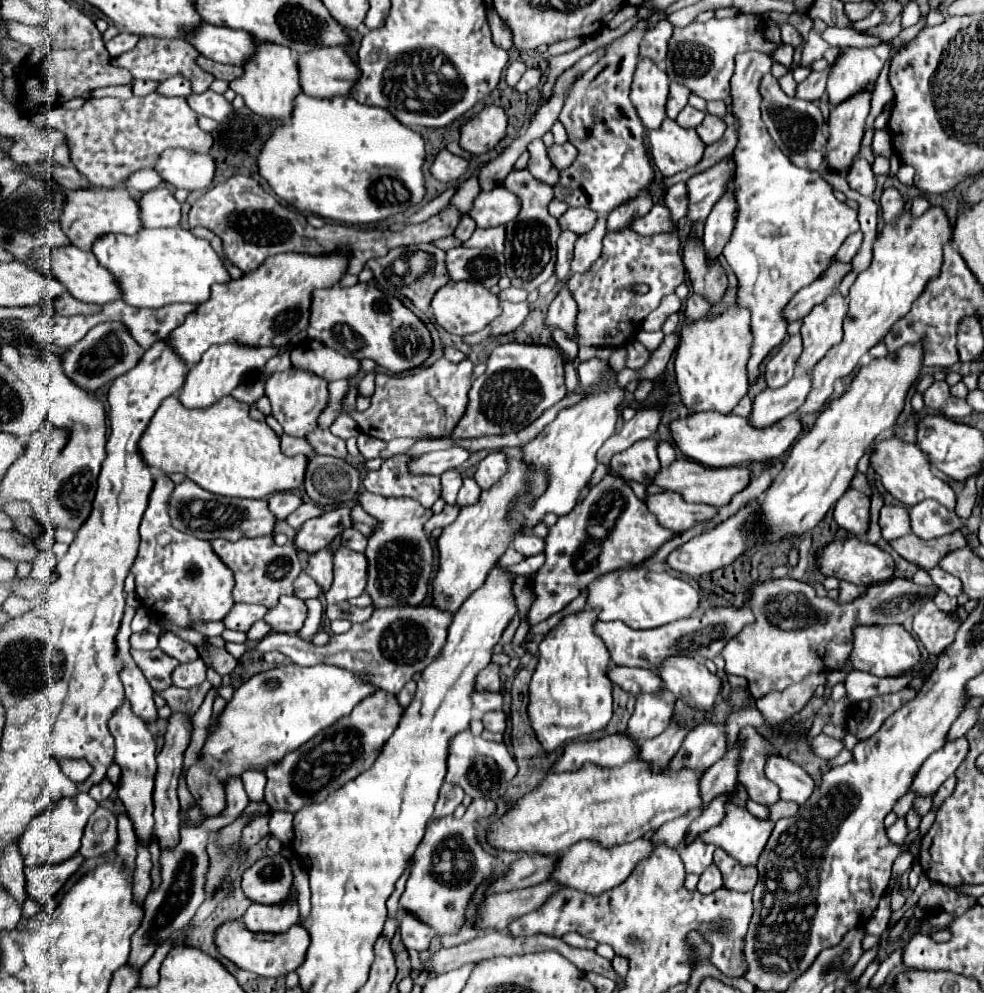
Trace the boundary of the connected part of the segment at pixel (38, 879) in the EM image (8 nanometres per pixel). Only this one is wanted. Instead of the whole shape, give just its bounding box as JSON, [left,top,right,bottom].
[25,854,85,904]

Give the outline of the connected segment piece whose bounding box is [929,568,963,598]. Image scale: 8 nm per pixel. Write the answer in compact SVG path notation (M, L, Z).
M933 568L933 570L929 570L929 574L931 574L933 582L935 582L943 592L947 592L949 596L957 598L957 596L963 592L963 584L961 584L961 580L955 578L953 574L947 574L947 572L941 570L941 568Z

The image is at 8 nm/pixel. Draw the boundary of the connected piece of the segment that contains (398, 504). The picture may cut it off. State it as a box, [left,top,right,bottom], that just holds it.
[359,492,433,608]

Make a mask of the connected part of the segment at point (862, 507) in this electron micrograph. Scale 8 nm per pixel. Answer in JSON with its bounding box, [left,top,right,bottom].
[833,488,869,538]

